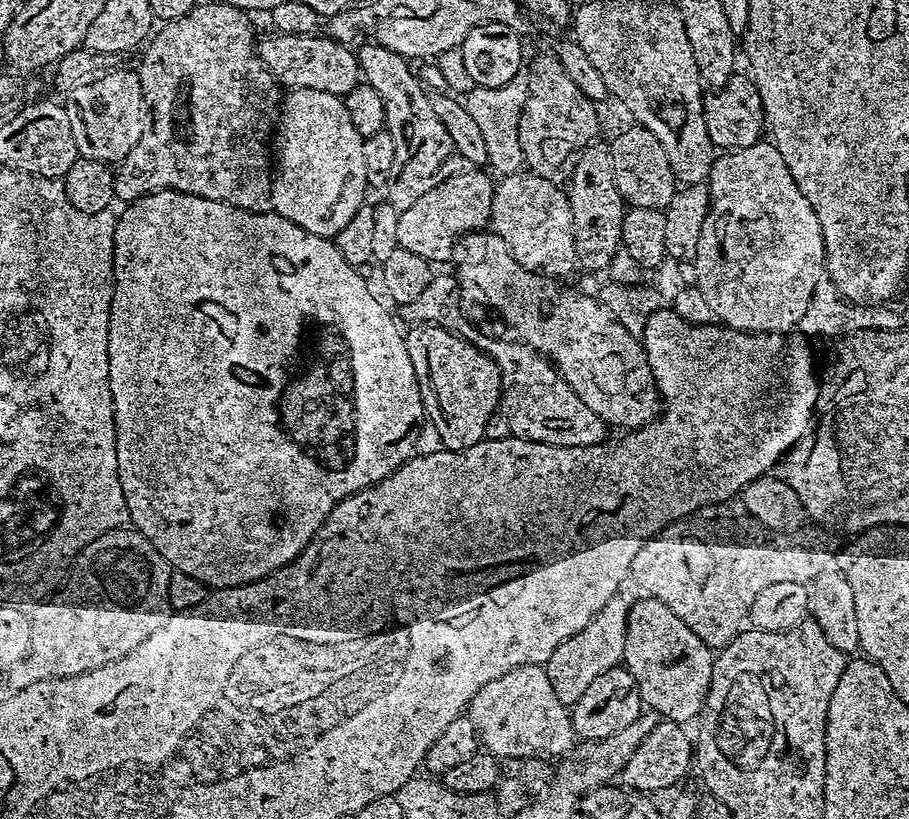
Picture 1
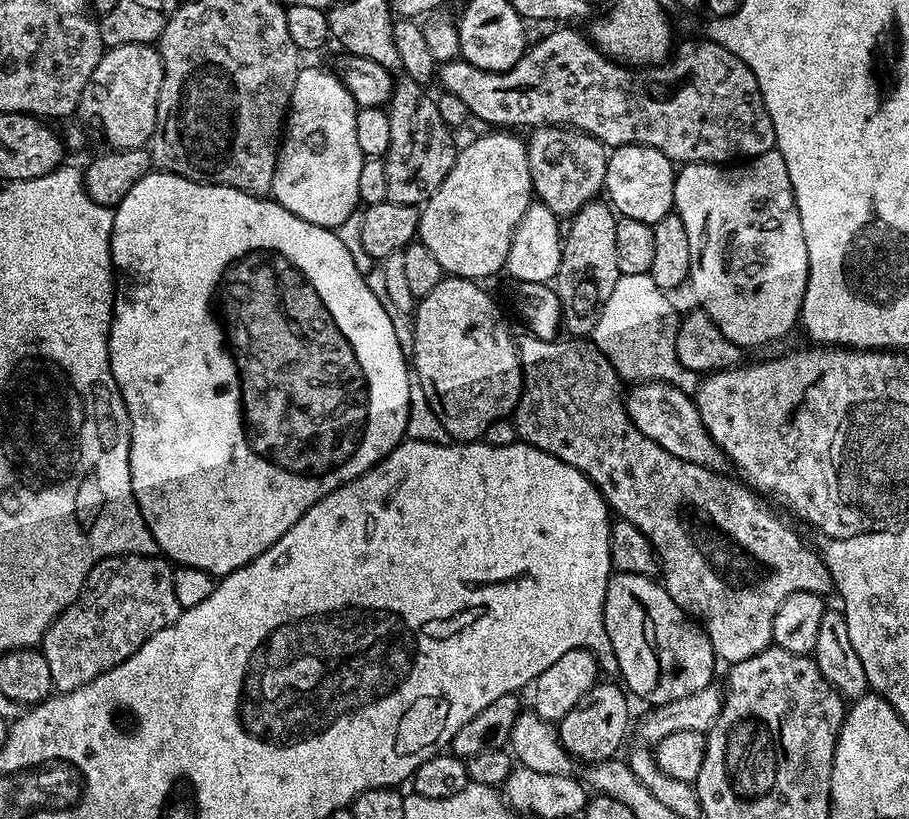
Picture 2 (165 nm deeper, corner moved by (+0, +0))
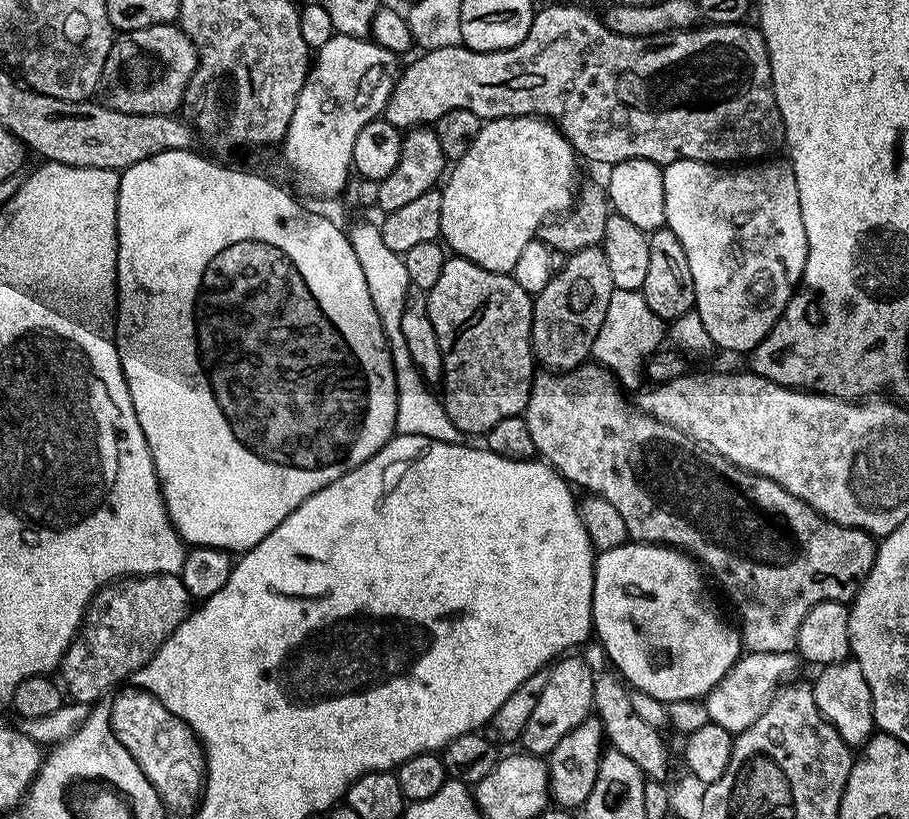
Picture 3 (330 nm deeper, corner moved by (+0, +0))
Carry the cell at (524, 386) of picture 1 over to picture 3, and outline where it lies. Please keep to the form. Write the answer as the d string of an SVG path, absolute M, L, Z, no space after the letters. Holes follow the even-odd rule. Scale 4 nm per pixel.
M585 362L579 368L570 369L569 372L553 374L551 371L544 370L541 373L541 376L539 373L532 381L528 405L524 407L522 413L526 426L530 429L530 438L534 438L537 453L551 464L569 484L577 489L585 488L583 490L585 493L601 496L603 500L610 502L610 506L614 506L614 510L618 510L618 514L622 514L622 522L626 522L626 530L633 541L642 544L666 544L670 548L679 548L680 551L687 552L711 579L713 576L724 587L729 602L736 607L736 612L740 615L741 624L738 624L738 631L743 647L748 652L758 654L795 653L798 626L802 624L802 618L806 618L806 614L811 608L818 606L818 602L827 600L848 602L856 595L860 584L864 581L864 573L871 570L876 557L877 541L867 532L857 528L844 528L840 524L834 523L833 520L826 519L806 502L802 502L802 498L794 498L794 494L782 490L782 486L778 486L773 480L754 476L751 472L744 472L726 458L714 455L707 448L701 448L689 436L674 430L674 426L666 426L666 422L647 416L642 411L633 410L630 404L630 409L628 409L628 404L624 401L625 393L613 373L596 362Z

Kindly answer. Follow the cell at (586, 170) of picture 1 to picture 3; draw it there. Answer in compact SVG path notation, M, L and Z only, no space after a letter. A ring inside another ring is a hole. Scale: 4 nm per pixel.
M593 246L590 248L579 248L576 252L571 253L567 257L568 260L564 265L557 267L552 274L552 280L546 282L546 286L542 291L535 293L532 301L532 354L537 361L544 363L545 369L551 370L553 373L569 372L572 368L579 368L592 356L592 347L595 339L598 338L598 332L602 328L603 319L606 318L607 307L610 306L610 298L613 292L612 279L610 278L610 266L606 266L606 254L603 247Z

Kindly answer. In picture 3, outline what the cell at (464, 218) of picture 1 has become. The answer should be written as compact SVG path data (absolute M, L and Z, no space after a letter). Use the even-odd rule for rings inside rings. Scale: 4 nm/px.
M511 116L487 121L481 127L478 138L474 138L470 150L466 150L466 154L451 165L443 181L440 227L443 243L455 255L486 270L511 273L514 262L518 262L518 257L522 255L522 249L531 240L537 239L545 221L553 214L567 213L573 207L578 192L576 163L578 157L568 139L555 124L541 117Z

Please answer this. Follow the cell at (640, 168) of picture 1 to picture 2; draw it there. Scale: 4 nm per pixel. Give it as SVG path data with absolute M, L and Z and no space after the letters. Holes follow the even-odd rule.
M627 144L611 149L608 157L608 169L604 179L607 199L611 207L620 216L638 218L638 222L657 224L673 211L672 194L674 192L674 164L658 150L641 144Z

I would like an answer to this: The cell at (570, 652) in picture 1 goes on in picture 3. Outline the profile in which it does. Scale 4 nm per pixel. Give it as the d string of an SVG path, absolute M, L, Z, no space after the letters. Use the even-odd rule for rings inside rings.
M568 654L557 659L548 672L546 690L542 690L542 698L538 698L538 706L534 706L534 714L530 714L530 722L526 722L526 730L522 737L523 751L547 758L551 756L554 746L574 730L583 720L593 715L592 699L594 698L594 682L596 676L592 668L576 654Z

